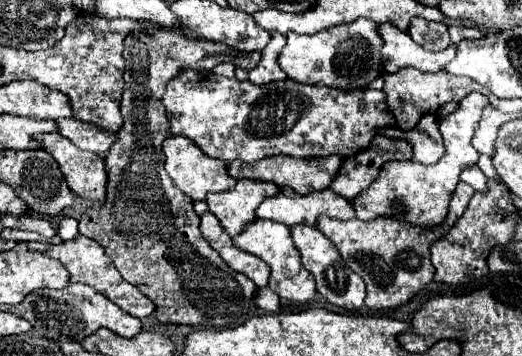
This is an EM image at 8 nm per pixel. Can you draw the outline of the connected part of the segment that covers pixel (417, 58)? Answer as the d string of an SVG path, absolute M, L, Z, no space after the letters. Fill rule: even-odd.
M391 23L379 25L379 35L385 41L383 69L386 73L395 73L403 67L414 67L421 71L443 71L457 53L455 47L443 49L439 53L429 53Z

